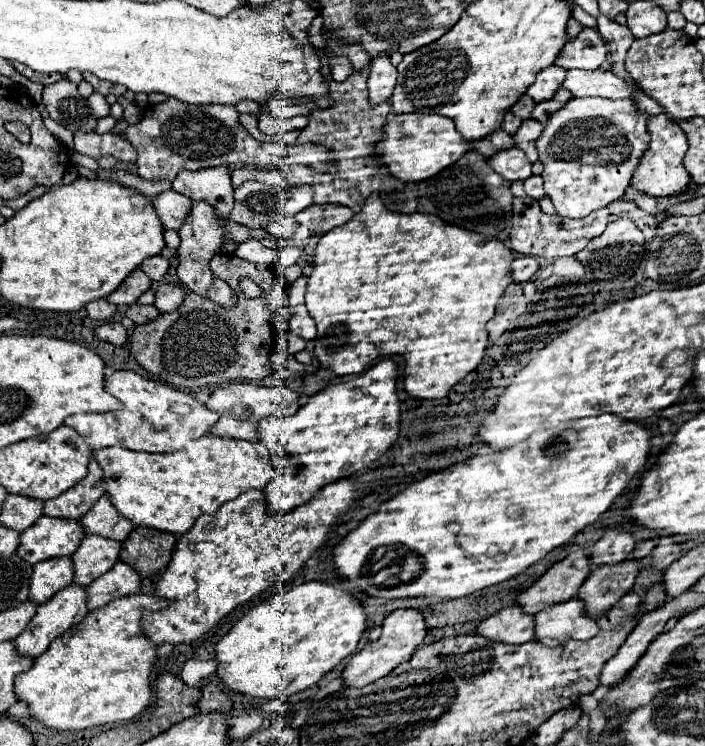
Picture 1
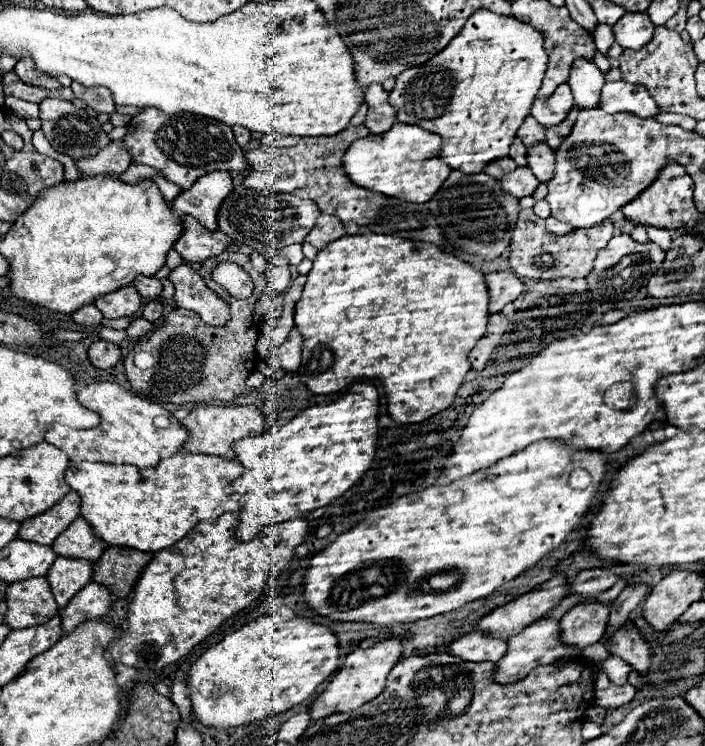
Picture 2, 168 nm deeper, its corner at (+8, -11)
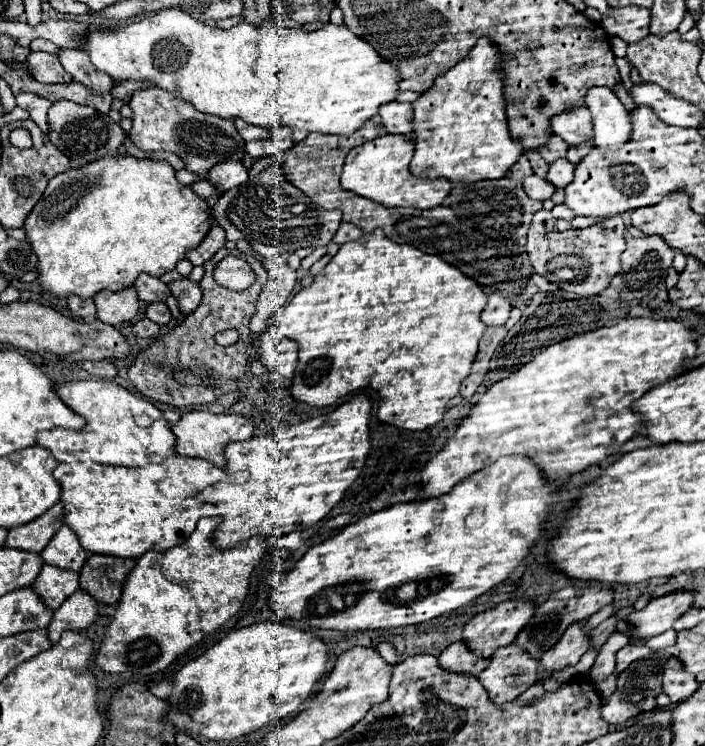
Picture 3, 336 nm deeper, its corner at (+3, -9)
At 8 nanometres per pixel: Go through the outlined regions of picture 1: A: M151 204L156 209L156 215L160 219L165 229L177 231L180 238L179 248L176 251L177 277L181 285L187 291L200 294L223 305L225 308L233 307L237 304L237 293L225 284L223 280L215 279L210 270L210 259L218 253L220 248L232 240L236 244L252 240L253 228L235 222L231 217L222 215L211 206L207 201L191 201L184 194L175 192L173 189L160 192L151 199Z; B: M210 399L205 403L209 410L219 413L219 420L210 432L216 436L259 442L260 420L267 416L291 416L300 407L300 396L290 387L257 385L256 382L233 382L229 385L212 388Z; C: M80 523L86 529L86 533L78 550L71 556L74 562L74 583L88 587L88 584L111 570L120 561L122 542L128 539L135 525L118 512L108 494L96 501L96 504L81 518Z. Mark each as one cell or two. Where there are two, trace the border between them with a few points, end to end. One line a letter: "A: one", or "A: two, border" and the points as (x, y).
A: two, border (193, 201), (185, 216), (177, 230)
B: one
C: two, border (85, 535), (97, 533), (121, 542)

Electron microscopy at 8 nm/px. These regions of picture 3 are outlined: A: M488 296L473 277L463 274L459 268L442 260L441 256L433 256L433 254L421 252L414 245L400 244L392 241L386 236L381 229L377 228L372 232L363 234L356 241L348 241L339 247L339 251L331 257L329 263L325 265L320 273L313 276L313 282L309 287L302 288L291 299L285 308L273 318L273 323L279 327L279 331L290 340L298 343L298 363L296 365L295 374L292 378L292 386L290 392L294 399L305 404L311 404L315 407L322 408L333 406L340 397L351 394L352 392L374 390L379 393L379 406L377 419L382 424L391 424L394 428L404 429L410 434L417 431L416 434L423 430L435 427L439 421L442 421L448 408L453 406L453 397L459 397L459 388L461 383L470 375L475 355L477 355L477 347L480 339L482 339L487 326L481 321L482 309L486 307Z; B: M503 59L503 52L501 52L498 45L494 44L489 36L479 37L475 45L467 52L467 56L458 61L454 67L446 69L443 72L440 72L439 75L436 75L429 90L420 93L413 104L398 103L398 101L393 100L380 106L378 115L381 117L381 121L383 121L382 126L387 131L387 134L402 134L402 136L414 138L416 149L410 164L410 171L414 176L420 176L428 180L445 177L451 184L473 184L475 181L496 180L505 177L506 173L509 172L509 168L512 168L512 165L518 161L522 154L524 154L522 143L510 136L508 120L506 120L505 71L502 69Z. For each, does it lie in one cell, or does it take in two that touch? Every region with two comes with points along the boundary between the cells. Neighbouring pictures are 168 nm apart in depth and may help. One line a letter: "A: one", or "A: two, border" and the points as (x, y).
A: one
B: two, border (412, 104), (411, 123), (414, 137)

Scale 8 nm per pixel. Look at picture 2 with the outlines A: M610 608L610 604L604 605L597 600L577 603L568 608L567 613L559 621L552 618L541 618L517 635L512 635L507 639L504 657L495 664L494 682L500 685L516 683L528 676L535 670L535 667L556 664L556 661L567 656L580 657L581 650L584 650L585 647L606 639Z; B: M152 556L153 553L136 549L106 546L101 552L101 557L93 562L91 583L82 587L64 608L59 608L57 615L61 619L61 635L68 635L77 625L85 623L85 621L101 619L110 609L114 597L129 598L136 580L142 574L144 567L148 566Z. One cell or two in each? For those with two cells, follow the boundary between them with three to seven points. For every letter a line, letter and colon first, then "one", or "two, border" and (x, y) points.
A: two, border (559, 621), (558, 638), (564, 644), (575, 646), (580, 650)
B: two, border (91, 582), (102, 585), (114, 596)

